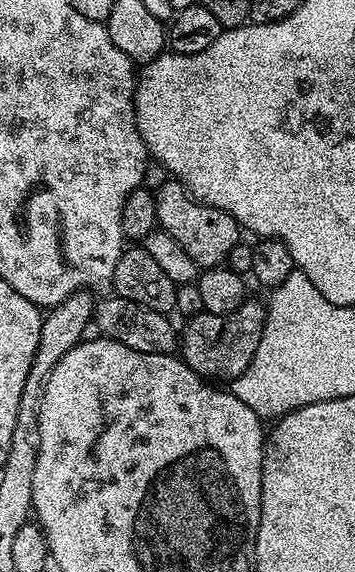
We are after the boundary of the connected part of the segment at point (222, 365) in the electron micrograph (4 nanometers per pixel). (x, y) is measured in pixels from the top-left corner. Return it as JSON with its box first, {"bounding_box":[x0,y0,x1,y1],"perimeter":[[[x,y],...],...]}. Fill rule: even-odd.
{"bounding_box":[179,298,266,382],"perimeter":[[[253,298],[246,299],[245,303],[239,305],[231,314],[226,314],[215,319],[212,312],[198,312],[184,321],[185,325],[179,328],[179,356],[184,360],[185,365],[197,373],[198,376],[209,382],[232,382],[236,376],[243,374],[247,366],[255,358],[255,350],[259,350],[259,342],[265,325],[266,305],[261,304]]]}

